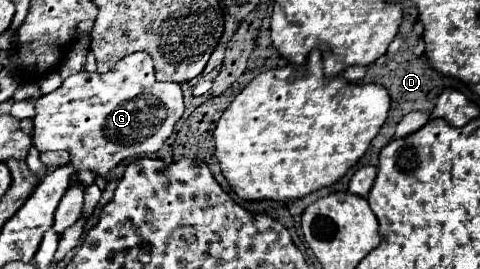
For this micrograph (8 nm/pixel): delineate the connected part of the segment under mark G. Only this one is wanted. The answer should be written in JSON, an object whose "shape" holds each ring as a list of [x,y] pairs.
{"shape":[[[132,53],[120,59],[108,73],[80,71],[64,79],[64,83],[36,101],[34,145],[38,151],[68,151],[76,169],[92,169],[96,175],[108,175],[120,161],[138,155],[156,153],[170,137],[174,125],[184,113],[184,97],[178,83],[160,83],[154,77],[152,59],[146,53]]]}

